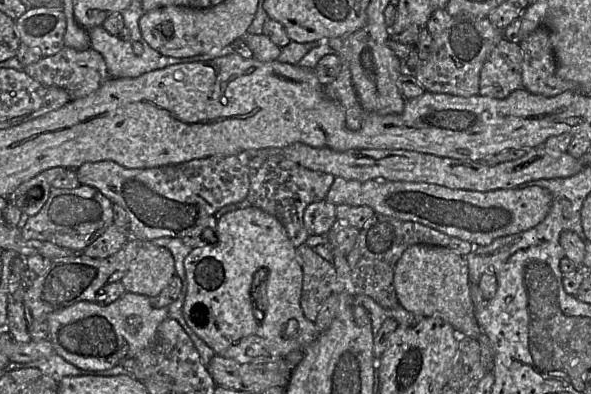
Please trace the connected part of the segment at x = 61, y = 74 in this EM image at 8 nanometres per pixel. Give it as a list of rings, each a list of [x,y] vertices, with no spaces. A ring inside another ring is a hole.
[[[64,46],[56,54],[42,56],[36,63],[24,66],[22,70],[43,85],[66,90],[70,100],[88,96],[111,79],[103,56],[91,47],[85,50],[76,50]]]

